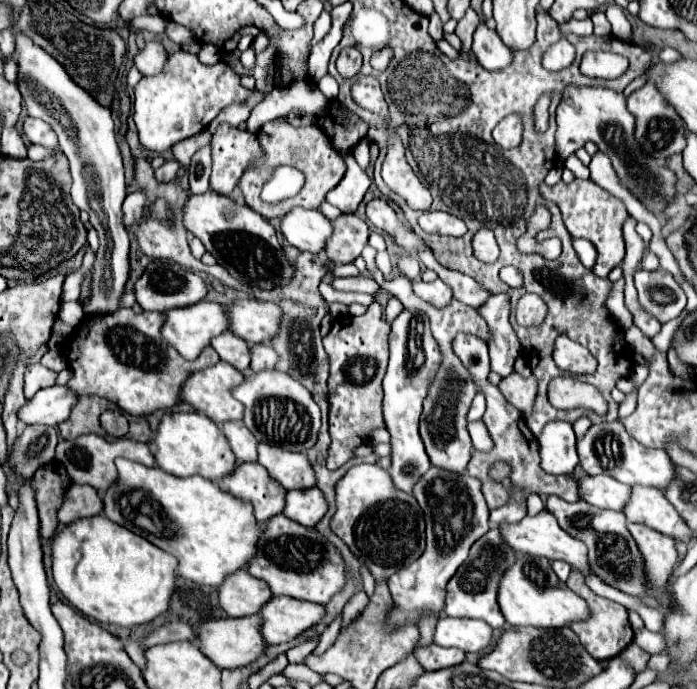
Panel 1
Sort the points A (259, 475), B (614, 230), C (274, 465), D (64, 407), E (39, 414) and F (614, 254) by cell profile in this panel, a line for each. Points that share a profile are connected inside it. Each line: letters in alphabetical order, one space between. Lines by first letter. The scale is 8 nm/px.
A
B F
C
D E

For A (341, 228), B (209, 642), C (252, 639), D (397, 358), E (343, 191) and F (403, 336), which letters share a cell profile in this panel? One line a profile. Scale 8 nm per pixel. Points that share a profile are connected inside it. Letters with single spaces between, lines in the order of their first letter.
A
B C
D F
E

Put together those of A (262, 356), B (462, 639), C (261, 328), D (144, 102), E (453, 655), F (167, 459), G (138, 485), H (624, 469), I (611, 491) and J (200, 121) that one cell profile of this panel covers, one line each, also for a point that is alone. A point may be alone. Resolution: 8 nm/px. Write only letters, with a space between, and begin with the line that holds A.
A
B
C
D J
E
F
G
H
I

